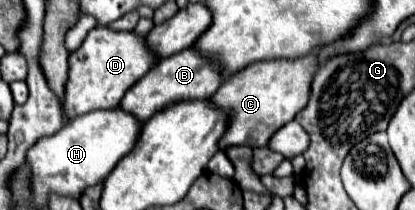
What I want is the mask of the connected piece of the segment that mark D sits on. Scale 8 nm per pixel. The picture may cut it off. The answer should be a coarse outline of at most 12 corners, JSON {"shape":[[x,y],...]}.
{"shape":[[98,26],[70,54],[64,110],[112,110],[156,62],[144,36]]}

